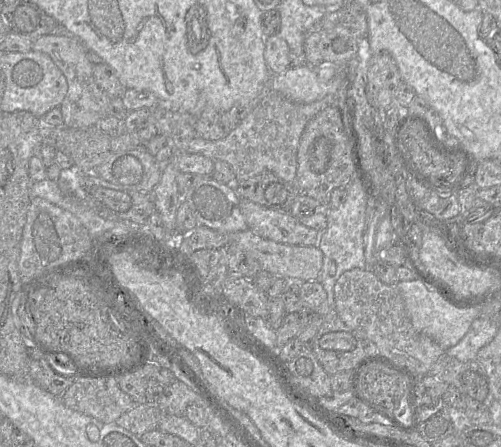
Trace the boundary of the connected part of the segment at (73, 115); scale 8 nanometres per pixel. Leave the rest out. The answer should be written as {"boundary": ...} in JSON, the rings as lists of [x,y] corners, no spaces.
{"boundary":[[[44,35],[33,41],[32,50],[48,54],[67,79],[68,92],[60,106],[64,125],[70,128],[88,128],[108,116],[111,98],[95,82],[93,63],[88,58],[89,50],[79,39],[73,35]]]}

